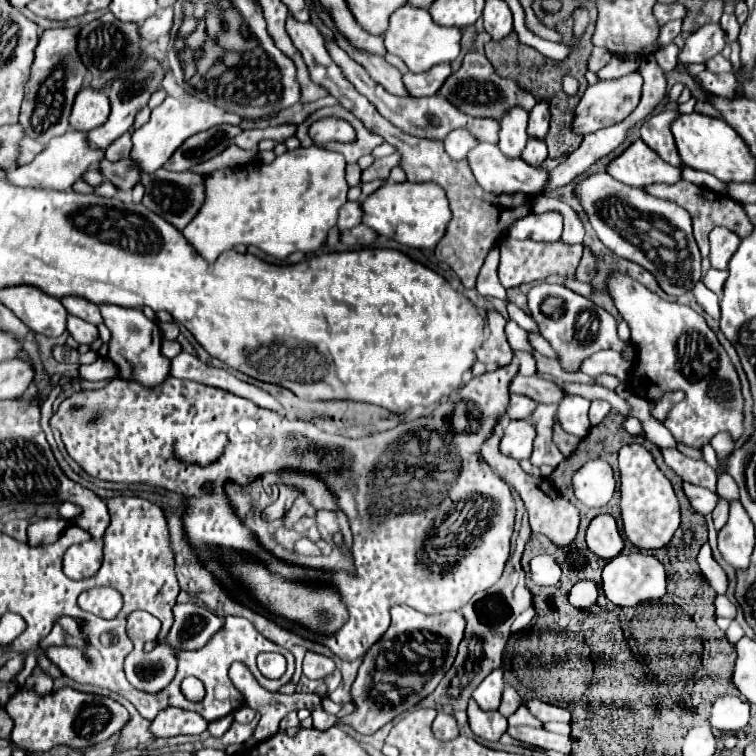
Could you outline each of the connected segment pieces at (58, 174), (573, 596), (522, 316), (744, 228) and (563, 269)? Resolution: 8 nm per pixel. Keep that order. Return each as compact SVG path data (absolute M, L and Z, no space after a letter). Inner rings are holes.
M67 131L59 137L53 137L51 143L27 165L17 167L7 173L9 183L19 187L39 187L39 189L55 189L55 191L69 191L77 179L83 177L83 173L89 169L89 165L99 163L105 157L101 149L95 149L87 141L87 133L75 133Z
M583 579L573 585L569 593L569 603L575 605L577 609L587 609L597 601L597 585L591 579Z
M507 301L507 311L509 311L509 319L513 319L519 327L523 327L525 331L533 331L533 333L537 333L537 329L535 329L535 321L533 321L527 313L523 313L515 303L509 303L509 301Z
M677 181L675 185L649 185L649 187L645 187L645 191L651 193L651 195L655 195L655 197L673 201L679 207L683 207L683 209L689 211L689 215L693 219L693 235L697 239L697 245L699 245L703 257L707 257L707 237L709 237L709 233L711 233L713 227L727 227L729 231L737 233L739 237L747 237L753 231L753 223L749 221L743 205L737 203L737 201L733 201L733 199L729 199L723 193L707 191L707 189L697 187L697 185L689 183L689 181Z
M511 237L503 239L499 245L499 279L505 289L523 285L523 283L533 283L539 279L545 279L547 275L561 275L565 279L573 279L577 263L583 255L581 245L563 245L561 241L555 243L535 243L535 241L515 241Z

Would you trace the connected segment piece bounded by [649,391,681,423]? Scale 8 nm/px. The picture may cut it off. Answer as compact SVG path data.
M681 391L665 393L663 397L659 397L659 401L651 401L651 403L649 403L651 415L653 415L659 423L665 423L667 413L671 411L671 405L675 405L675 403L679 403L679 401L681 401Z

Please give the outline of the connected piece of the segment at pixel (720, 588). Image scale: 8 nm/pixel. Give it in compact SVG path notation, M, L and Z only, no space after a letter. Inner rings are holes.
M705 543L705 545L701 547L701 551L699 551L699 555L697 555L697 561L699 561L701 573L703 573L703 577L707 579L707 583L717 591L717 595L725 595L727 585L729 585L729 579L727 579L727 573L723 571L723 567L713 559L709 543Z

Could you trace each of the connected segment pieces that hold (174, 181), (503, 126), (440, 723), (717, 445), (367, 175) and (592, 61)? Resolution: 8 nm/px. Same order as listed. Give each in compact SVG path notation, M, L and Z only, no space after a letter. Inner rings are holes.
M159 169L153 175L143 173L141 183L145 187L145 197L143 197L143 205L147 209L151 209L153 213L161 215L165 221L169 221L173 227L177 227L179 231L195 217L195 213L201 209L203 199L205 199L205 189L203 189L203 177L199 173L191 173L191 171L183 171L183 173L173 173L173 171L165 171Z
M509 109L499 119L499 149L505 157L515 159L521 155L527 143L527 119L529 113L525 109Z
M439 713L433 721L433 731L435 731L435 737L439 737L443 741L449 741L449 739L455 739L459 735L459 725L457 725L453 715Z
M721 431L721 433L717 433L717 435L711 439L711 447L717 451L717 455L723 457L723 455L727 455L727 453L733 451L735 443L733 443L733 439L731 439L729 433Z
M399 153L389 155L389 157L383 157L383 159L377 159L369 169L363 171L361 181L363 181L363 183L373 181L373 179L383 179L383 181L387 181L387 179L389 179L389 171L391 171L393 167L397 167L397 165L399 165Z
M595 47L593 53L591 53L591 57L587 59L587 69L589 71L599 71L601 67L605 67L609 63L609 59L611 59L611 53L607 49Z

